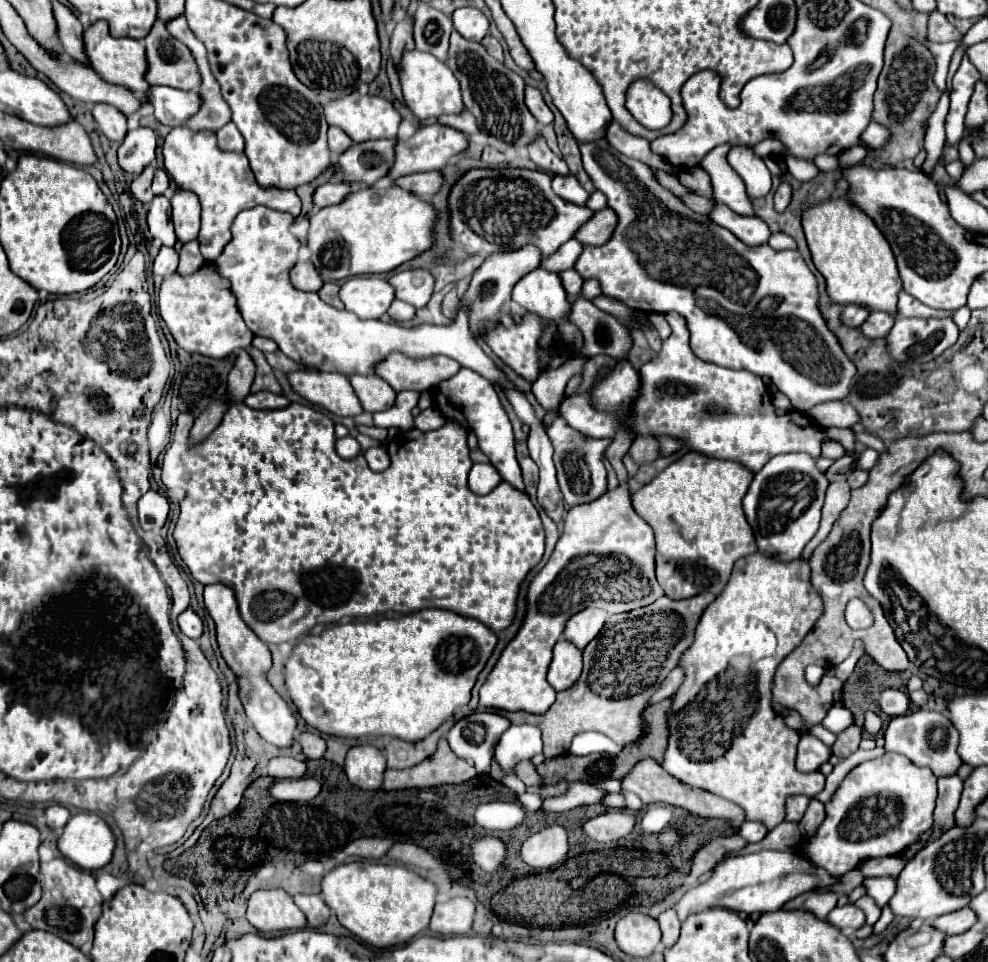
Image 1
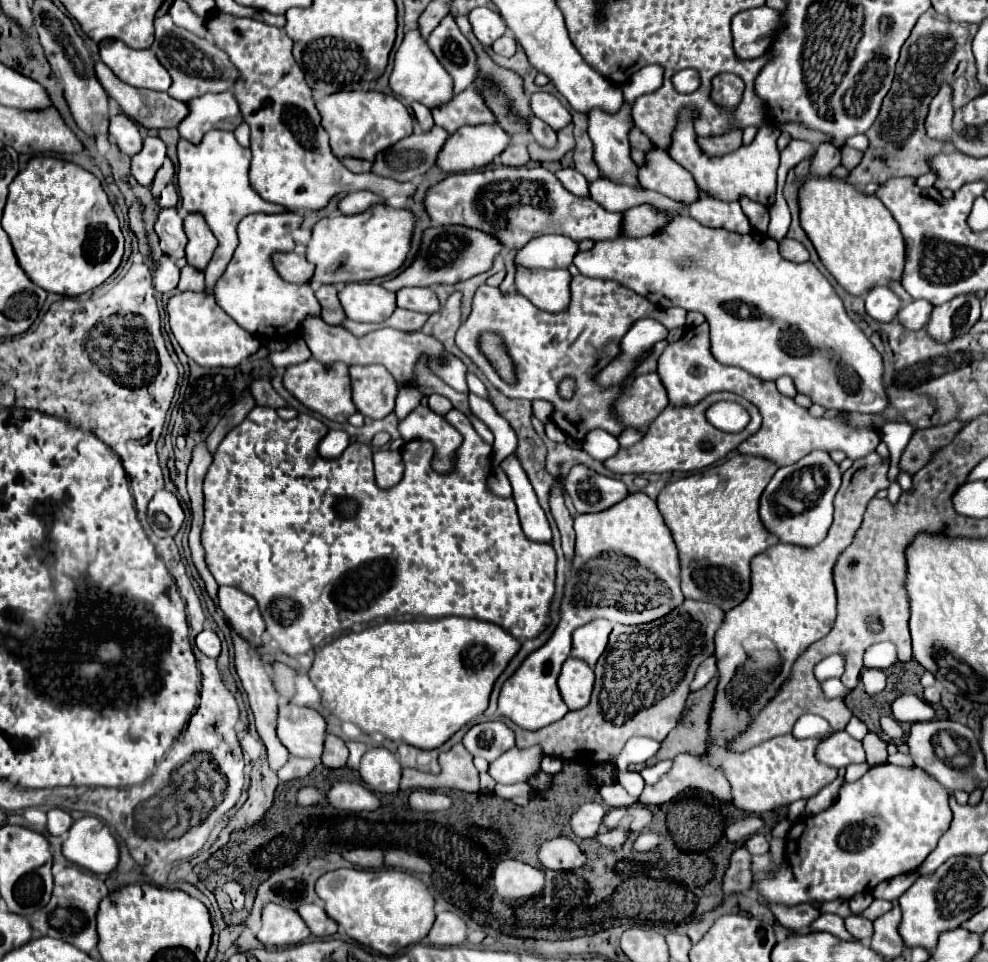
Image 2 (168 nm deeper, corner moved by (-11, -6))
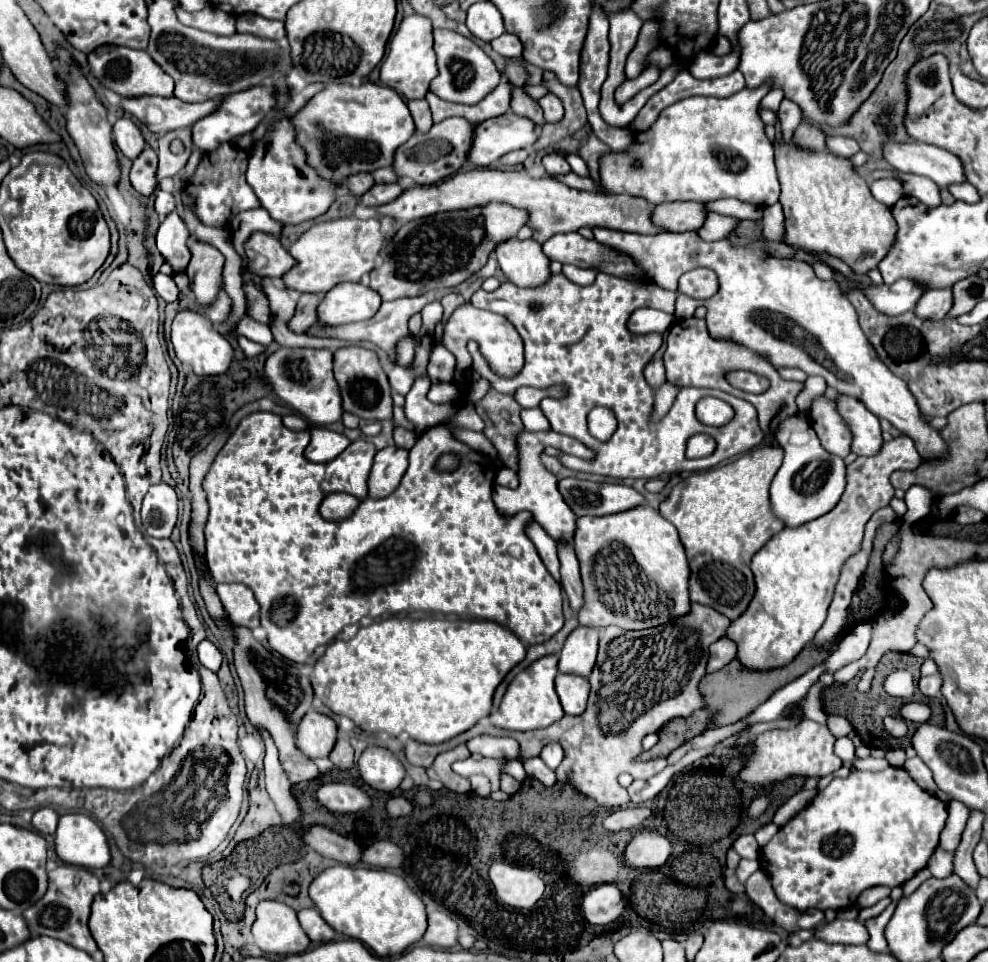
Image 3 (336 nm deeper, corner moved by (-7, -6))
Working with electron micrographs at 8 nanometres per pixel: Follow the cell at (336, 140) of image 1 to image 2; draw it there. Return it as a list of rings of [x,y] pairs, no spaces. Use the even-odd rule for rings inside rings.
[[[345,157],[341,163],[343,163],[351,173],[369,173],[371,167],[373,167],[373,163],[369,163],[369,161],[357,161],[357,159],[351,159],[351,157]]]

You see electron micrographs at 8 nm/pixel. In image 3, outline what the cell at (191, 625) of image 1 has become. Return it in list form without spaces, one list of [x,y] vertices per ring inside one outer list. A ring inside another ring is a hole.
[[[203,639],[199,645],[197,645],[197,653],[199,653],[199,661],[203,667],[211,669],[211,671],[217,671],[219,665],[221,665],[221,651],[209,641],[209,639]]]

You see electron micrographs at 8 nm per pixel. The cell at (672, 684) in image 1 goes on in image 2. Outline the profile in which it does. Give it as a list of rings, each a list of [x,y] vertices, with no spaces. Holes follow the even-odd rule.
[[[709,657],[705,663],[699,665],[699,669],[695,673],[695,679],[691,683],[691,691],[697,691],[697,689],[705,687],[715,675],[717,675],[717,659],[715,657]]]

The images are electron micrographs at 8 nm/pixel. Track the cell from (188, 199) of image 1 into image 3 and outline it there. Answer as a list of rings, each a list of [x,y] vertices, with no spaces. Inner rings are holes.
[[[193,241],[189,245],[189,251],[191,251],[191,261],[185,273],[191,281],[191,291],[195,293],[199,305],[207,307],[215,299],[223,283],[221,273],[225,257],[213,245],[203,241]]]

